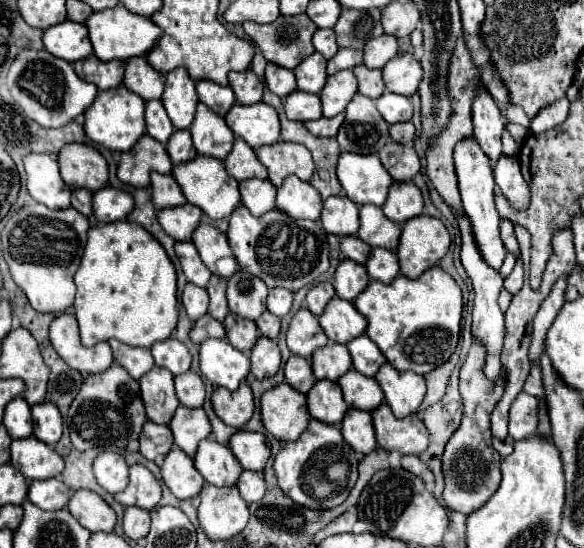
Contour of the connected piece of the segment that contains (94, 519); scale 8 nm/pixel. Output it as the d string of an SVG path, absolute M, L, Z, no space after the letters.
M76 490L68 500L68 512L90 532L112 532L116 524L114 510L90 490Z

